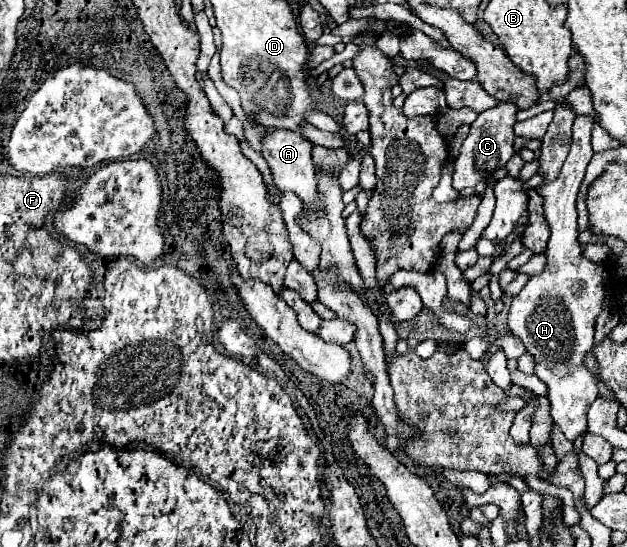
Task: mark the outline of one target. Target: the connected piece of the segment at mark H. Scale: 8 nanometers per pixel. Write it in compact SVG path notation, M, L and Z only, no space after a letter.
M578 116L574 120L574 134L568 158L556 178L540 190L544 198L544 212L552 230L546 248L546 268L528 280L524 290L512 300L508 312L508 330L514 338L522 340L526 352L536 360L534 374L546 384L550 400L550 416L564 436L574 442L586 436L586 412L598 396L598 380L586 368L584 356L594 344L594 322L598 314L608 306L610 278L604 266L590 262L582 256L576 230L576 196L586 174L586 166L592 158L590 128L592 118Z

